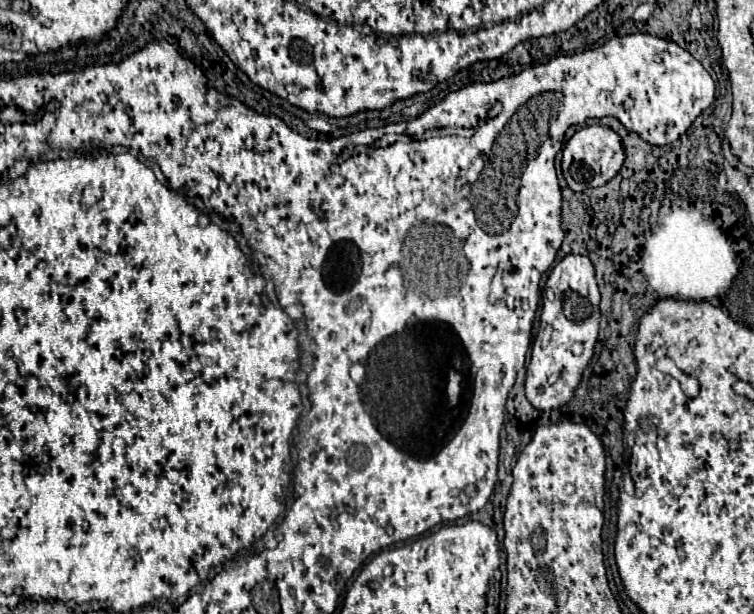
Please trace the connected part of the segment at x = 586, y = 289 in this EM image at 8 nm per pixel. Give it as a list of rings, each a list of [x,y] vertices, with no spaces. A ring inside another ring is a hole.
[[[570,253],[566,255],[552,271],[546,281],[546,287],[554,291],[554,301],[544,297],[544,309],[540,319],[540,331],[550,325],[552,337],[546,347],[534,345],[532,359],[526,373],[526,397],[540,411],[552,411],[568,403],[582,379],[582,371],[588,367],[594,345],[598,339],[600,325],[600,293],[594,279],[594,265],[586,255]],[[558,375],[554,385],[548,385],[548,377]]]

